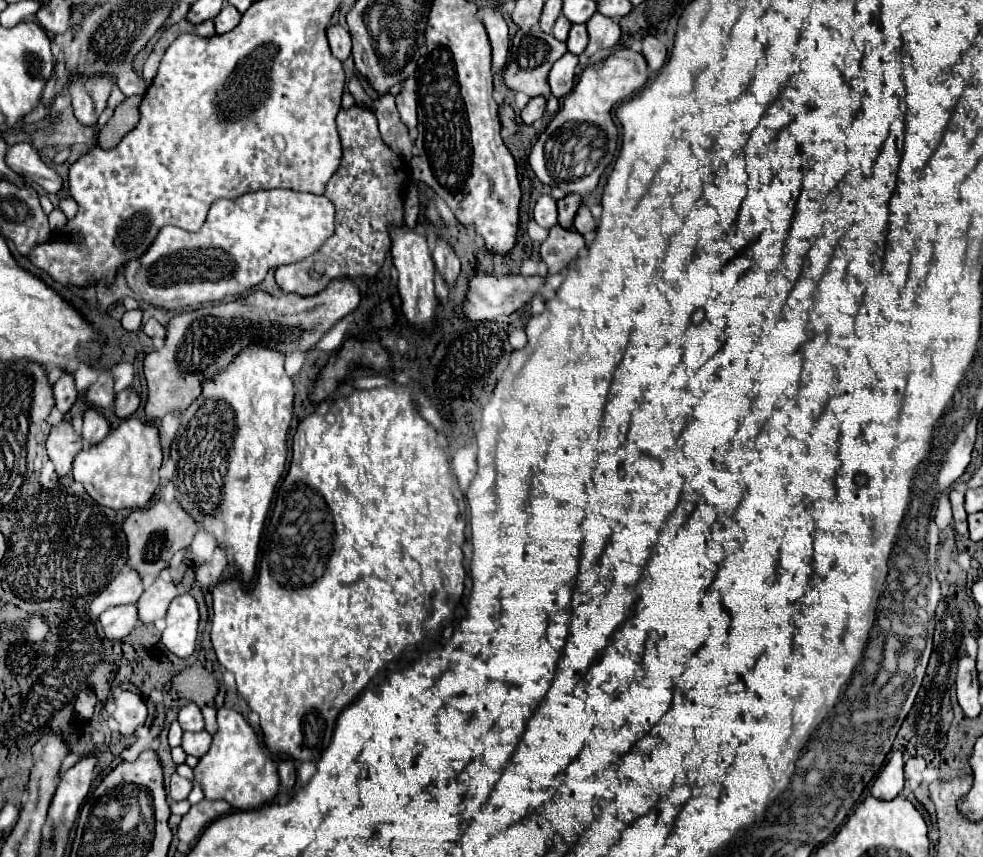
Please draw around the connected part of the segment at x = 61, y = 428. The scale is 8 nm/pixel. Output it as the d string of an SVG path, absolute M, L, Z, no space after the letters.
M64 419L58 427L54 427L46 439L48 457L56 467L58 477L66 477L72 469L74 457L84 449L82 437L74 433L72 425Z

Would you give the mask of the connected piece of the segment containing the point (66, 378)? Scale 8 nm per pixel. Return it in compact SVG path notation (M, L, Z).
M64 373L56 381L52 391L54 391L54 401L56 401L56 407L58 407L60 413L66 413L72 407L72 403L76 401L76 397L78 397L76 387L74 387L74 377L68 375L68 373Z

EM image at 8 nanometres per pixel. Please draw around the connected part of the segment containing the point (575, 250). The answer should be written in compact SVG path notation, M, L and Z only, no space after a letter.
M554 225L548 239L540 247L540 255L548 265L548 273L554 275L564 271L584 247L586 241L576 229L564 229L560 225Z

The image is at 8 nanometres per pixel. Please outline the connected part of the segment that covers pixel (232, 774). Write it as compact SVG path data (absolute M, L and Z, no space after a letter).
M218 709L218 731L206 755L194 767L194 781L200 783L206 799L224 799L238 811L258 809L278 793L278 771L272 755L262 747L254 729L234 709Z

